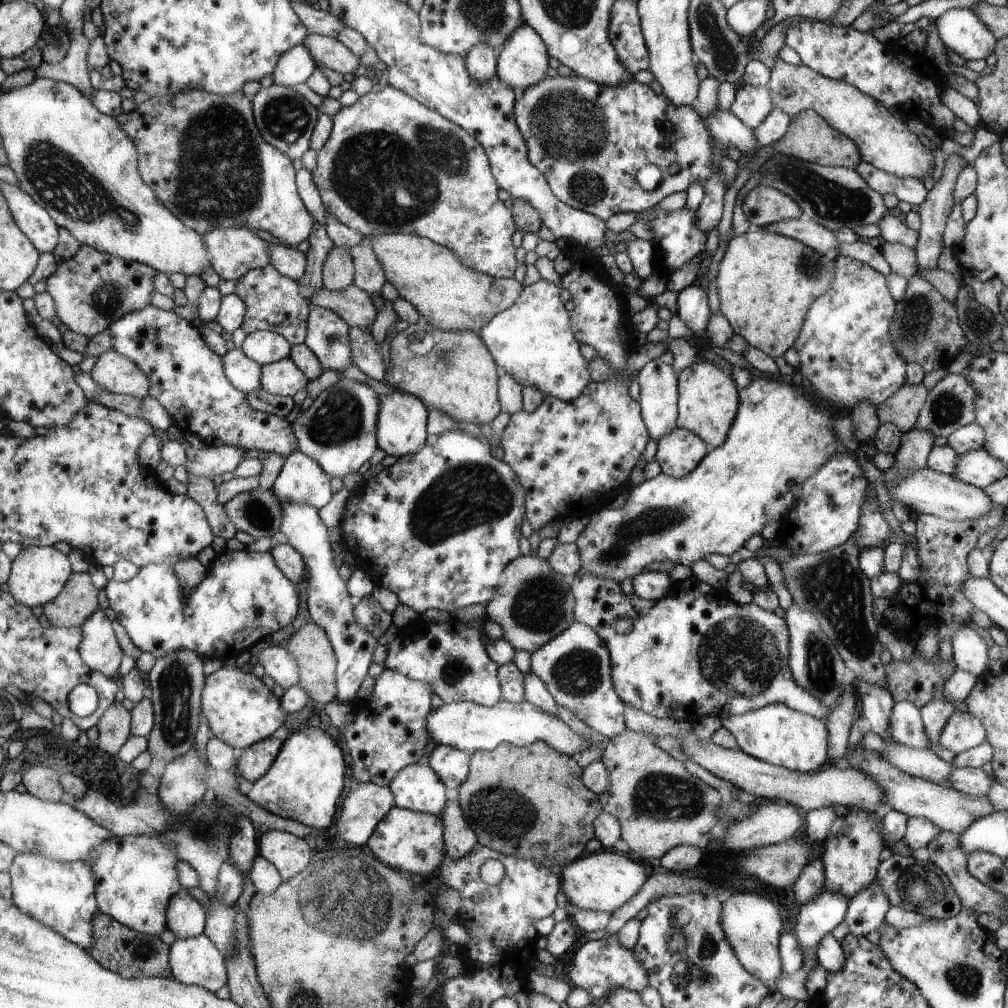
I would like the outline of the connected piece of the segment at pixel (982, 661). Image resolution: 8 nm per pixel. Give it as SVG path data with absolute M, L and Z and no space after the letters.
M960 626L952 638L953 661L956 672L968 672L976 678L987 671L988 648L982 636L972 626Z

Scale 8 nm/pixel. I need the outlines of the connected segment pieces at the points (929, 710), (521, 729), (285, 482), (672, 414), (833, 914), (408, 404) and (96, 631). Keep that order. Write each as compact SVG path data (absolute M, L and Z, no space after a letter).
M932 700L921 707L924 728L927 729L930 738L930 749L934 752L940 750L940 734L947 720L956 712L954 704L948 700Z
M502 698L491 707L473 702L443 703L440 708L428 714L428 734L436 744L448 744L471 753L491 751L502 743L525 747L540 741L555 749L557 753L578 759L584 751L596 745L590 740L584 740L582 734L572 730L560 717L540 710L536 704L526 699L514 704Z
M296 450L286 457L271 491L284 502L304 502L319 511L333 497L330 480L315 460Z
M650 360L638 372L639 403L643 405L644 424L651 438L658 441L678 427L678 378L672 365Z
M822 886L822 892L812 902L800 907L796 936L799 945L806 950L804 954L808 954L808 958L803 958L802 965L808 974L812 974L818 966L818 942L845 919L848 903L846 896Z
M402 391L390 392L390 394L380 395L380 412L379 412L379 445L388 456L402 458L408 454L414 454L418 446L426 443L428 434L426 434L426 420L428 420L428 408L424 406L425 401L418 400L417 396Z
M102 610L95 612L82 624L83 642L79 645L83 660L92 668L118 679L118 668L122 662L122 650L114 636L114 626Z

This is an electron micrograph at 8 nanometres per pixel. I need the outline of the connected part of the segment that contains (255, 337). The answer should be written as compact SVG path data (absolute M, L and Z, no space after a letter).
M270 331L252 332L246 336L240 346L250 360L254 360L262 367L288 358L292 347L293 344L290 344L286 338Z

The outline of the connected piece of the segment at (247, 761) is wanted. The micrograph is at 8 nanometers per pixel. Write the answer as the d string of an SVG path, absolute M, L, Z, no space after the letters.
M271 737L245 748L244 754L240 756L235 765L240 776L252 783L262 778L272 766L282 744L282 740Z

